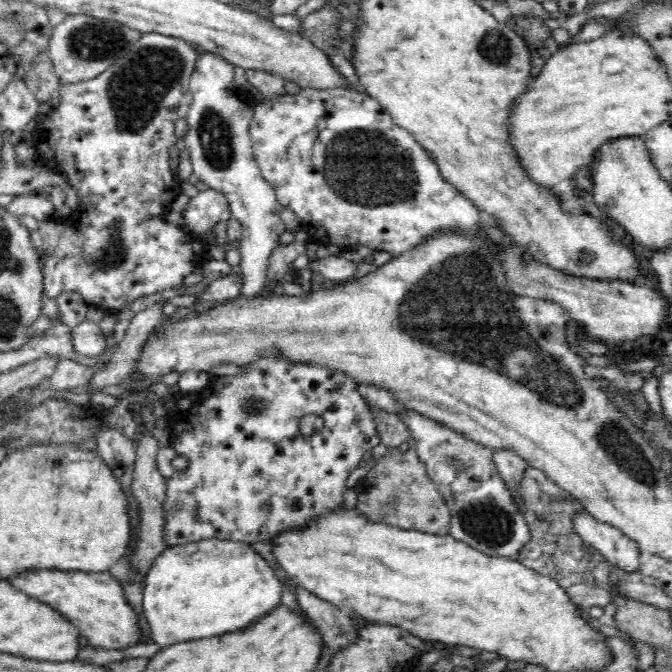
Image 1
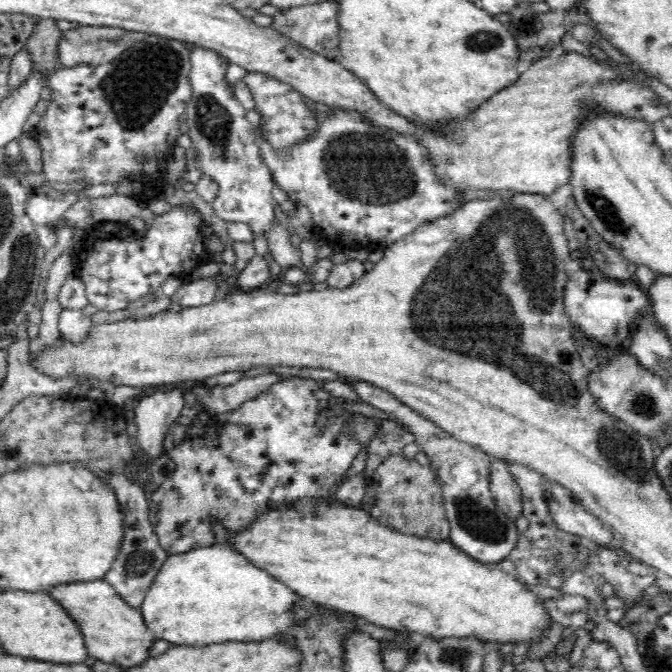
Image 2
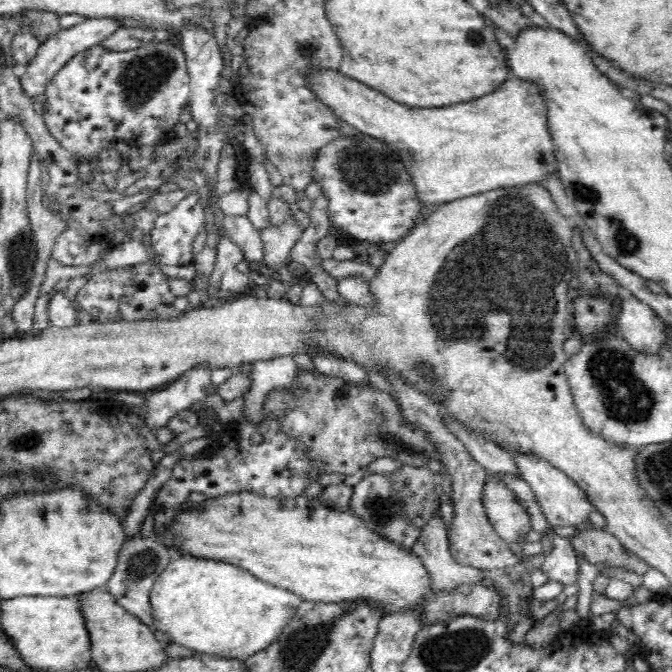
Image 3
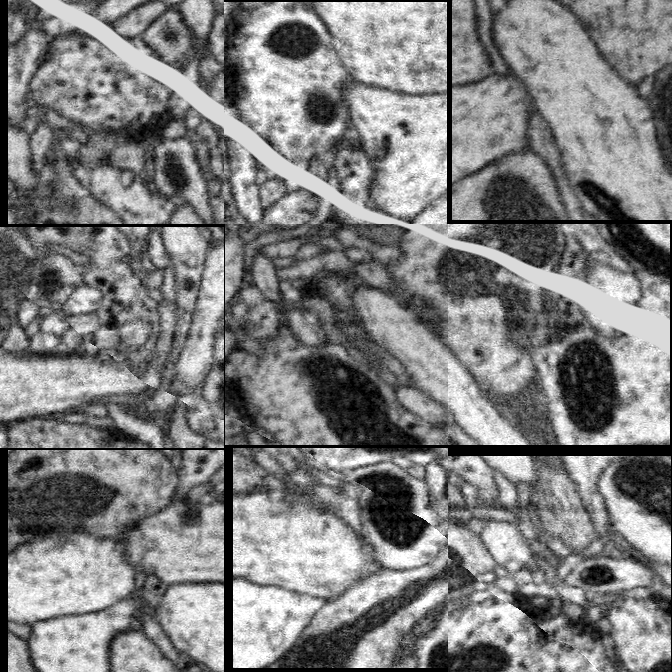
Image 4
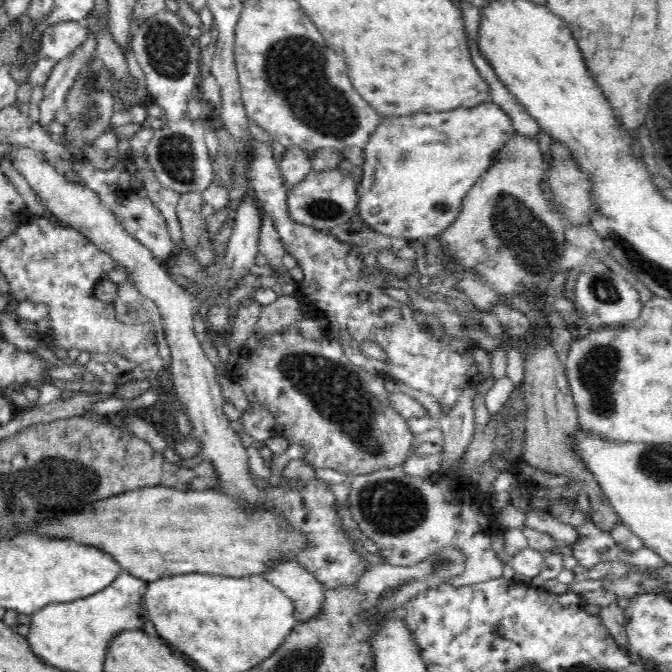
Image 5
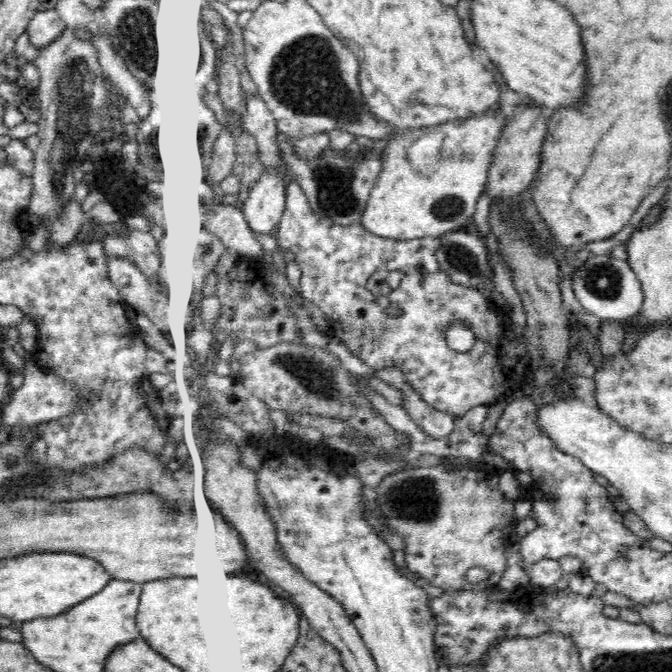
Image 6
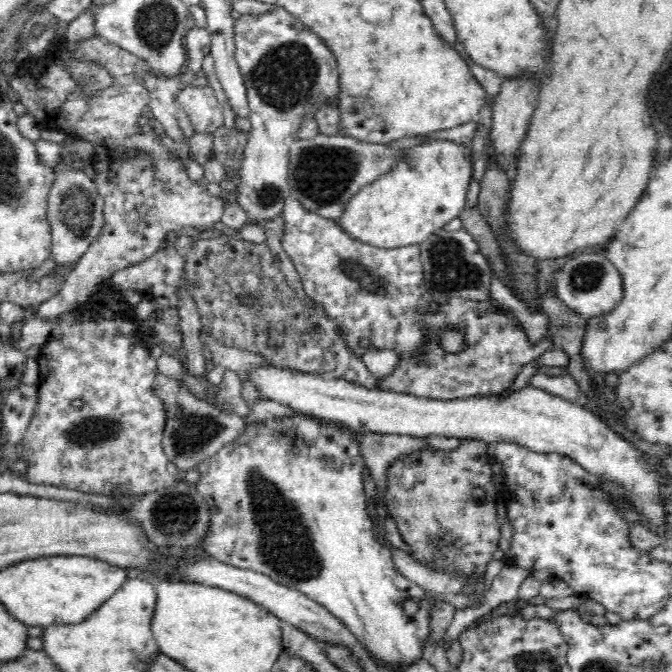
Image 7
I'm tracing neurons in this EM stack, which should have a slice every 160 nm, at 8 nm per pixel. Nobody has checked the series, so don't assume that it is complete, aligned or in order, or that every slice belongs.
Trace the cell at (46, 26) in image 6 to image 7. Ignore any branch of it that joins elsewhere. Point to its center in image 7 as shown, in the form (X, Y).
(75, 0)

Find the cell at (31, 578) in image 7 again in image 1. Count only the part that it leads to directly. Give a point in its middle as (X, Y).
(46, 507)

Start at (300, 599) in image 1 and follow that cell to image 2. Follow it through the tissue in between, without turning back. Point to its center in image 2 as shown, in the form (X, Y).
(362, 658)

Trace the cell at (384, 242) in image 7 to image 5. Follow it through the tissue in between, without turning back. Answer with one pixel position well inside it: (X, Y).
(418, 168)

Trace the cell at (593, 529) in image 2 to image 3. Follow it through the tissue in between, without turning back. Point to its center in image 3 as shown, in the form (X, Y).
(563, 504)

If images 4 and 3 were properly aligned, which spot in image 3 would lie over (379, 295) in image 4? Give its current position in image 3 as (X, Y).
(388, 303)

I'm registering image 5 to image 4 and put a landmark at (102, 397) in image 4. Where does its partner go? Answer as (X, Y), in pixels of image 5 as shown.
(99, 378)

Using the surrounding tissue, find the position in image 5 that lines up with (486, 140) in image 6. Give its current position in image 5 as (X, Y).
(477, 141)

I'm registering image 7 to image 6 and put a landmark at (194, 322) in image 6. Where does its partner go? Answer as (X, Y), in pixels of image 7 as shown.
(188, 323)

